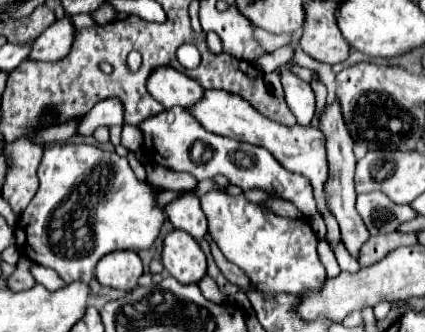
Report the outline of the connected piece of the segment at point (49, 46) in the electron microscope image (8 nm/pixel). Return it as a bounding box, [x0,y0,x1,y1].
[29,17,75,61]

